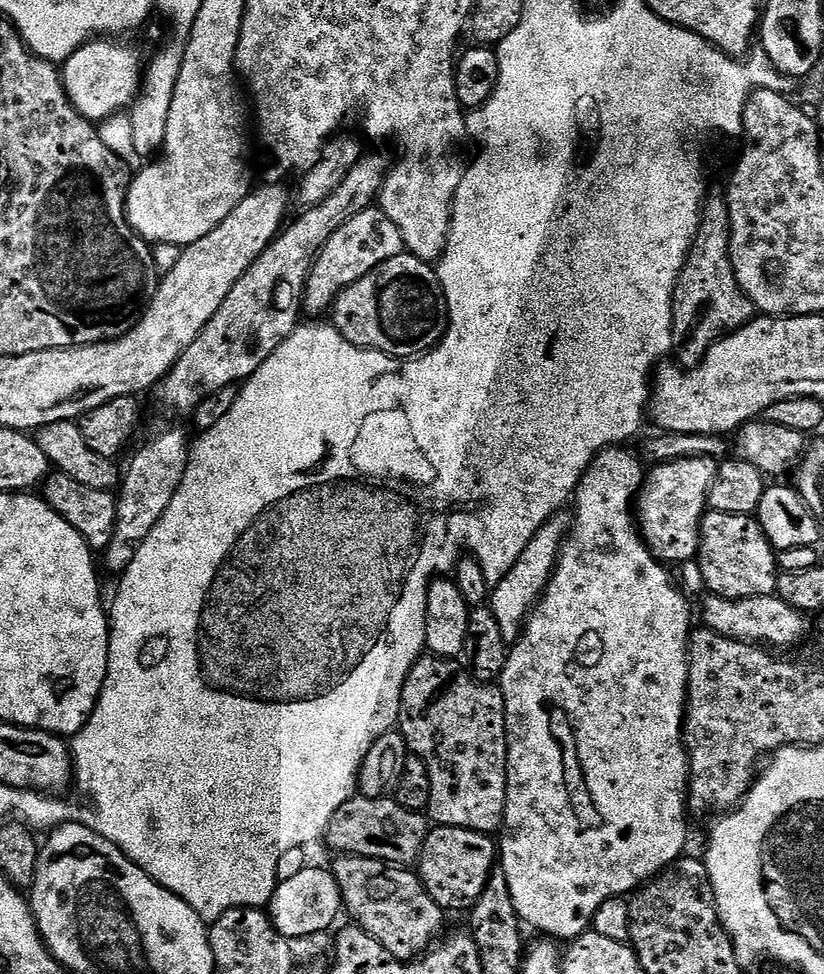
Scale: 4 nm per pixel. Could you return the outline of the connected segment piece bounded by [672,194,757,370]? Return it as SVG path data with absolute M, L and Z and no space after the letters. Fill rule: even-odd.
M709 195L702 205L700 225L672 295L672 346L675 363L685 370L698 366L701 358L721 338L736 332L743 324L749 324L756 315L755 306L738 286L738 278L730 262L728 201L723 195Z

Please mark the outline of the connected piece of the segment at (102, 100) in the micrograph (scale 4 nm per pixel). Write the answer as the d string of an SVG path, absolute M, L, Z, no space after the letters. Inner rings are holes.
M112 38L89 40L62 65L64 89L81 116L93 122L123 113L135 101L142 83L142 60L128 44Z

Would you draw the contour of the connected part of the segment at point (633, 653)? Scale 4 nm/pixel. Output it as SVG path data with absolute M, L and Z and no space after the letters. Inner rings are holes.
M624 446L605 448L592 459L588 471L580 479L574 497L576 513L571 513L571 527L560 546L556 568L544 587L544 595L528 613L520 636L511 645L498 679L500 693L504 695L504 717L508 731L508 785L502 835L498 840L498 868L506 874L506 882L510 882L510 898L514 898L514 910L520 915L521 921L557 942L571 942L589 931L594 914L602 902L615 896L627 897L633 890L647 884L652 877L659 876L685 855L684 847L688 844L690 801L688 752L684 748L684 714L688 703L688 641L694 623L688 600L676 589L668 573L671 571L652 555L640 537L634 515L634 498L640 495L640 487L644 484L646 464L639 455L636 457L626 449Z

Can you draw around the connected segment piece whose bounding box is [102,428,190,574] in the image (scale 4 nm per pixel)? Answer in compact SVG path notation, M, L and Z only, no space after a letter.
M168 428L148 440L132 456L128 468L123 469L122 483L118 489L116 501L116 529L110 546L103 553L102 559L110 571L115 574L124 573L134 562L136 547L154 530L158 518L166 514L166 506L170 506L170 498L178 490L182 482L182 474L186 474L190 436L180 428Z

